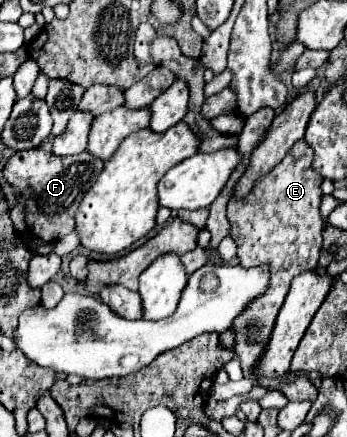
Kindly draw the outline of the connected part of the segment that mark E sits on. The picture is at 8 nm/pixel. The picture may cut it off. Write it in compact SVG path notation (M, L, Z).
M305 140L295 142L295 146L289 150L289 154L283 158L279 166L271 170L243 200L231 200L227 206L227 218L231 222L231 238L237 244L237 256L239 264L259 266L269 262L271 266L271 280L269 290L257 302L251 302L249 310L233 322L233 328L237 330L235 338L235 352L241 360L243 374L251 378L253 382L261 386L273 388L273 380L267 378L255 378L251 374L253 364L261 356L265 342L269 340L269 334L273 330L273 322L277 318L279 308L283 306L283 300L289 292L291 280L305 272L307 268L317 266L319 248L321 248L321 230L325 228L325 222L319 216L319 200L323 196L321 182L323 178L313 170L313 148Z

